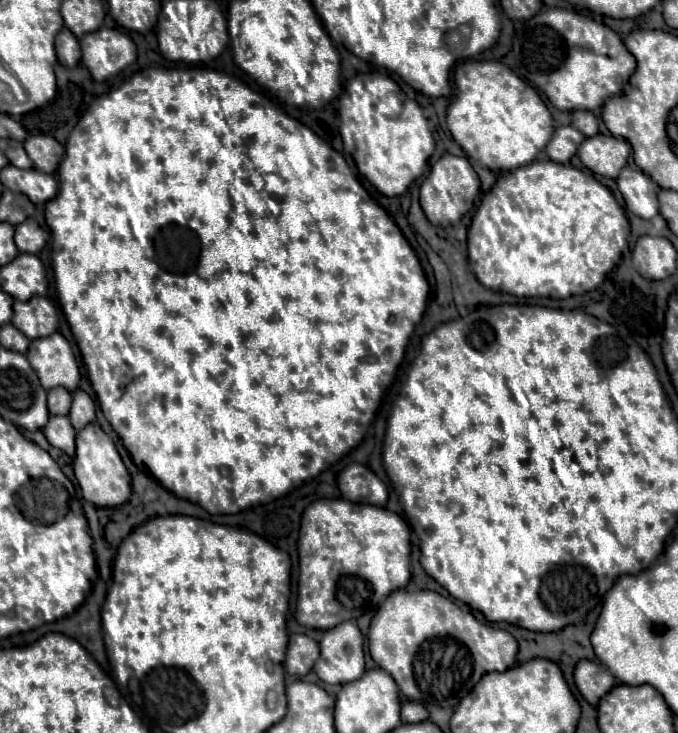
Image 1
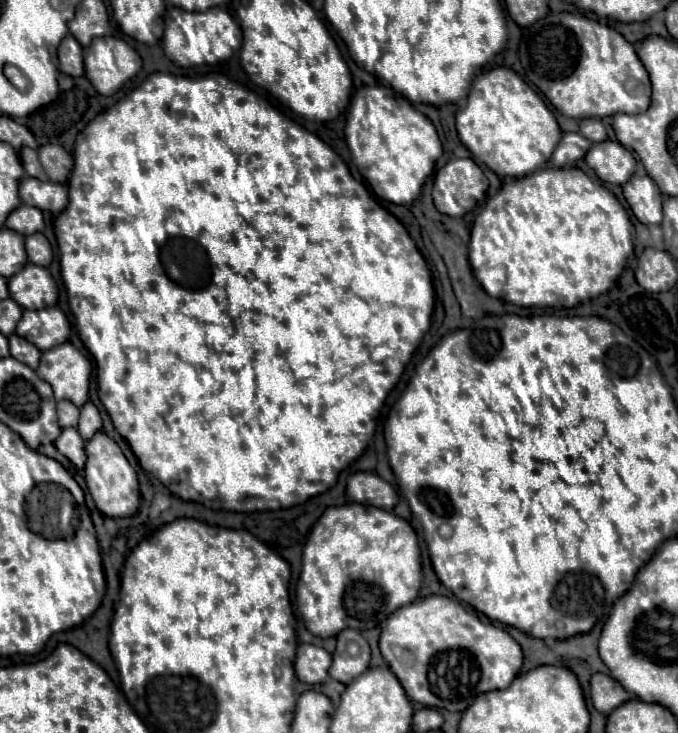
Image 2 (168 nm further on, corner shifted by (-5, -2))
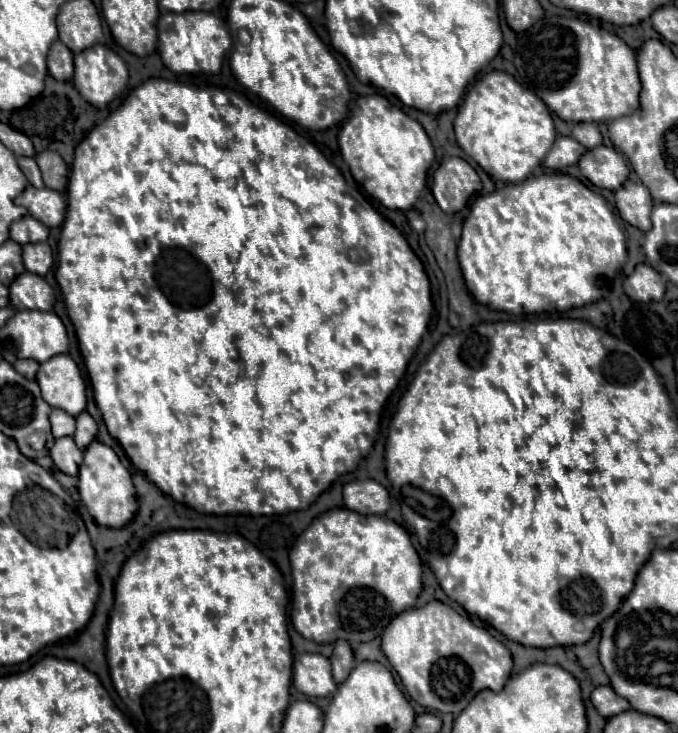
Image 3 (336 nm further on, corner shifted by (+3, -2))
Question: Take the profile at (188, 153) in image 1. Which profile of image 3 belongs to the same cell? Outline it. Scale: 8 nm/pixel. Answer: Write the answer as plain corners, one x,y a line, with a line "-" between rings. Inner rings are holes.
148,79
146,83
142,83
140,87
132,90
132,95
122,103
120,109
116,109
114,113
110,113
100,125
96,125
88,137
78,145
76,155
74,155
74,165
72,165
72,175
70,175
70,183
68,183
68,213
66,213
66,221
62,225
62,235
58,241
60,253
58,253
58,269
56,269
56,279
58,285
62,289
64,301
66,301
66,309
68,309
68,317
76,329
78,335
78,343
80,343
80,351
88,369
88,377
92,383
92,391
94,391
94,399
96,405
102,413
102,419
106,423
108,433
120,441
120,445
124,447
126,455
130,457
132,465
140,471
146,473
146,477
166,495
170,495
174,501
188,505
200,513
212,513
212,515
228,515
228,514
247,514
252,516
262,515
281,515
290,513
290,511
300,511
300,509
308,509
310,503
324,493
340,475
354,471
360,463
362,457
368,455
368,451
374,445
376,439
376,431
380,425
380,411
386,403
386,399
390,397
390,393
396,389
400,377
404,375
408,361
412,359
416,347
422,341
422,335
428,327
430,315
432,315
432,299
430,299
430,281
428,275
424,279
424,267
420,263
420,259
414,255
414,251
410,249
408,241
400,235
400,231
386,221
364,197
358,189
352,189
346,185
342,173
312,145
308,143
306,149
306,139
302,139
292,127
280,123
278,119
270,117
264,111
258,111
246,97
234,93
234,91
224,91
216,87
192,87
192,85
183,84
176,81
168,81
166,79
-
116,199
122,201
122,205
112,205
-
130,211
132,215
146,215
146,221
142,223
142,229
136,227
126,227
122,213
-
178,219
178,221
176,221
-
212,221
216,221
216,225
212,225
-
152,233
154,241
148,241
148,235
-
212,233
216,233
216,241
212,241
-
352,247
362,247
368,251
370,261
366,263
352,263
348,259
348,251
-
176,281
176,285
174,285
-
156,287
164,297
156,297
-
364,337
366,337
366,349
364,349
-
288,507
288,509
286,509
-
292,507
292,509
290,509

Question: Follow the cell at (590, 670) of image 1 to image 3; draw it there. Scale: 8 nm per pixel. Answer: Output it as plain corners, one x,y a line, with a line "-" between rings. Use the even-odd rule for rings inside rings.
610,685
606,687
596,687
594,693
592,693
592,705
596,707
596,711
602,715
602,717
614,717
626,709
630,709
628,701
620,695
614,693
614,689

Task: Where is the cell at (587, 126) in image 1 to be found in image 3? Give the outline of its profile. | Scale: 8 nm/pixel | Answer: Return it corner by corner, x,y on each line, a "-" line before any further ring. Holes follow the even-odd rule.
576,123
572,129
572,137
580,141
586,149
594,149
602,143
602,135
596,123

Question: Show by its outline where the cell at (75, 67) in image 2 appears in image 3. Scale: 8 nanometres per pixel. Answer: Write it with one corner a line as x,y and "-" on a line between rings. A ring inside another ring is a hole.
54,41
48,51
48,73
56,81
70,81
74,73
72,53
62,41

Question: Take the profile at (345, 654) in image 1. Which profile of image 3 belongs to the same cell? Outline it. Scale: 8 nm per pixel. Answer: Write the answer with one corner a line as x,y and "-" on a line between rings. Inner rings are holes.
338,641
334,645
334,653
332,653
330,661
332,661
332,669
334,669
334,681
342,683
354,667
354,655
352,655
350,645
346,641

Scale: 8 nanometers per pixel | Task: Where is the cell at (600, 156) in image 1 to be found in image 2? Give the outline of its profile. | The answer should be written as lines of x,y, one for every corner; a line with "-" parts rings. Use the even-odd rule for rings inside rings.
618,141
594,143
586,153
586,163
602,181
616,185
626,183
636,167
634,155

